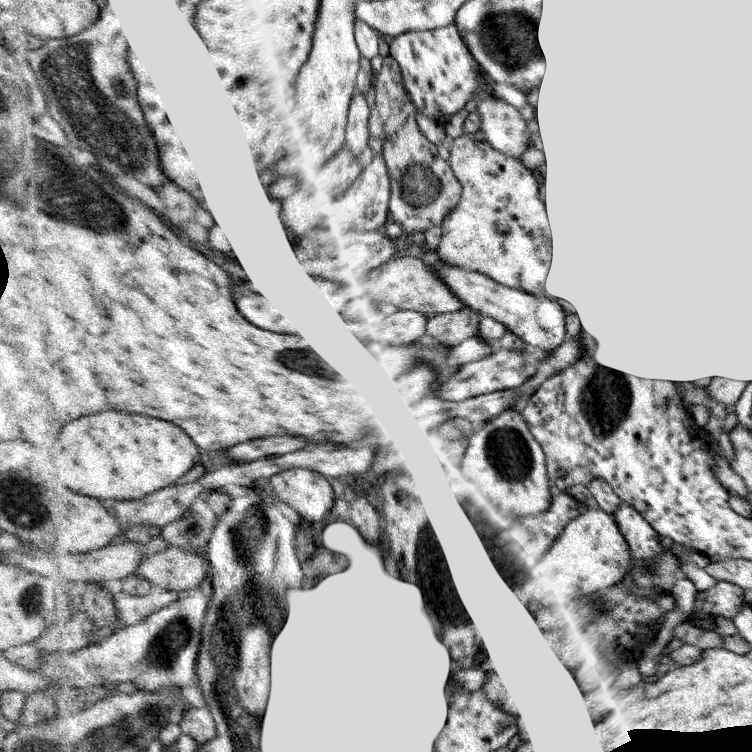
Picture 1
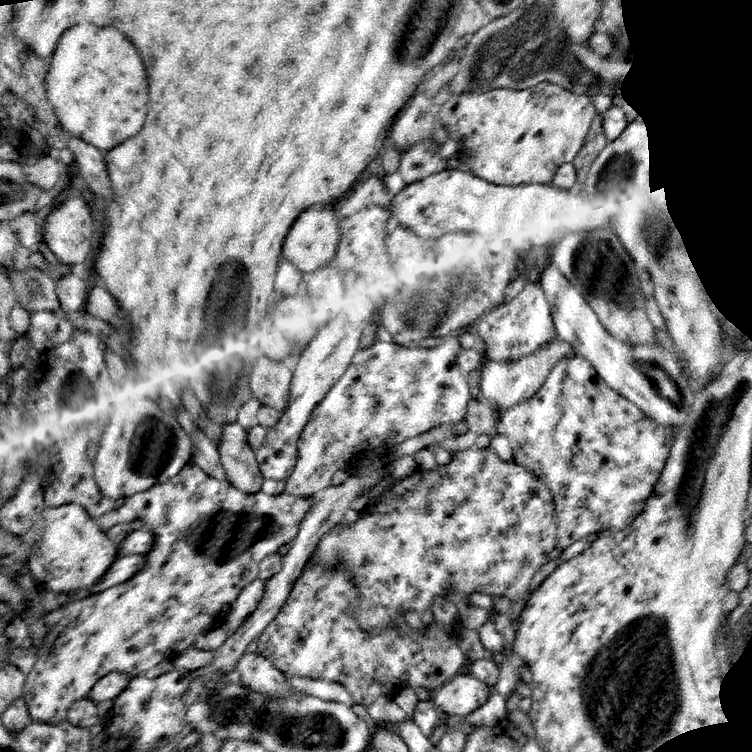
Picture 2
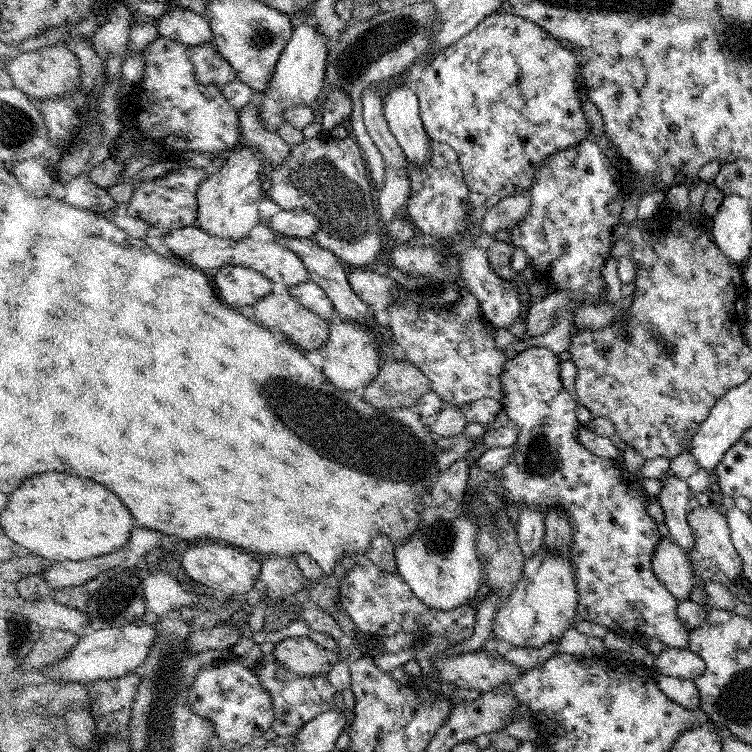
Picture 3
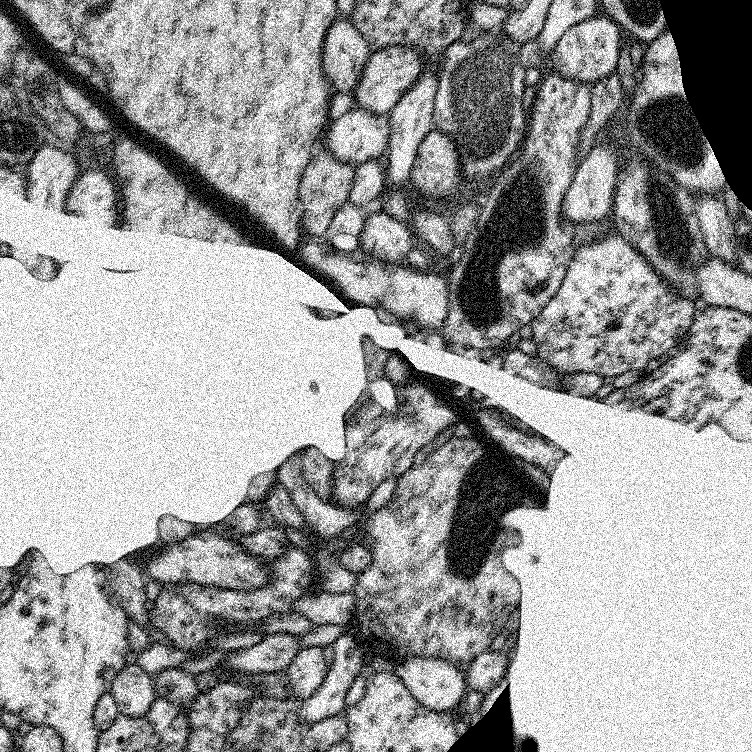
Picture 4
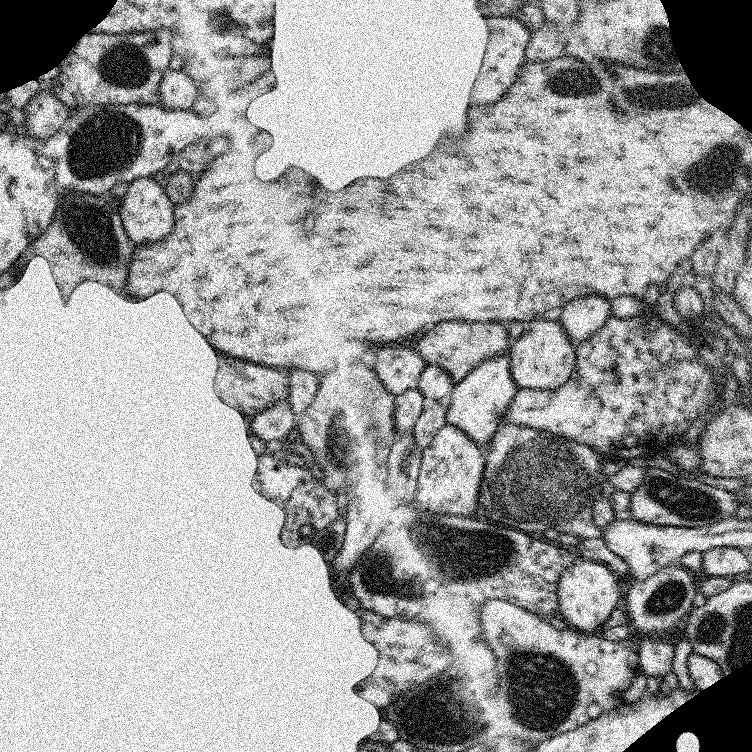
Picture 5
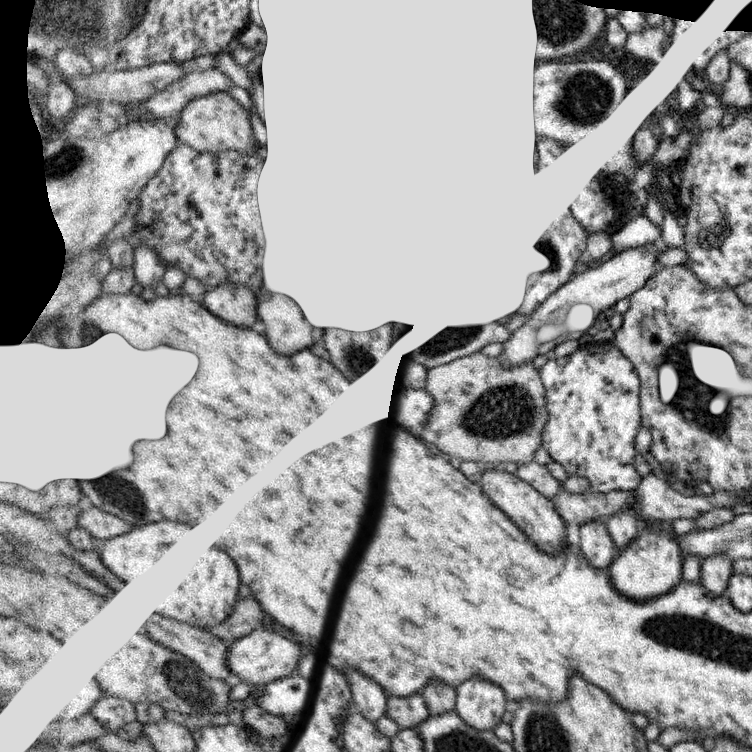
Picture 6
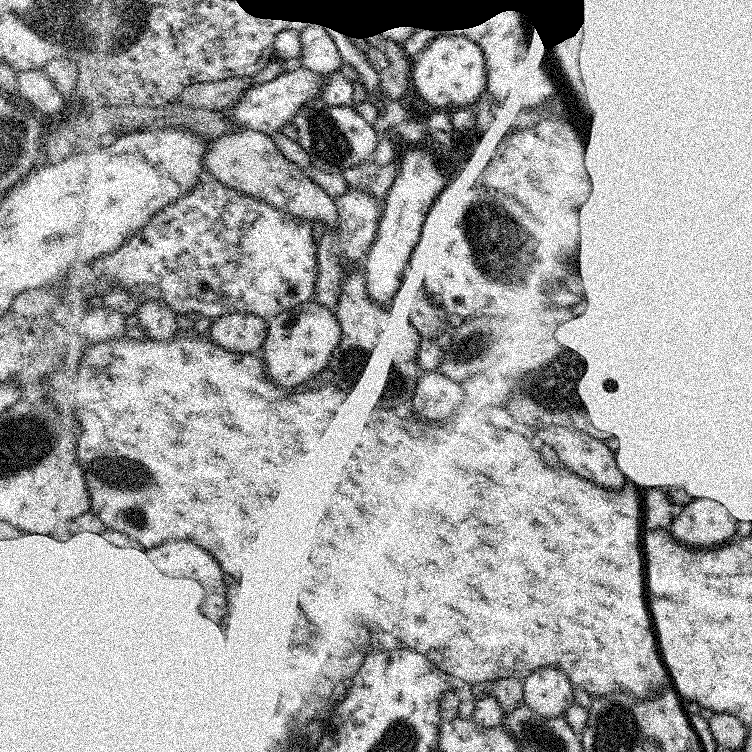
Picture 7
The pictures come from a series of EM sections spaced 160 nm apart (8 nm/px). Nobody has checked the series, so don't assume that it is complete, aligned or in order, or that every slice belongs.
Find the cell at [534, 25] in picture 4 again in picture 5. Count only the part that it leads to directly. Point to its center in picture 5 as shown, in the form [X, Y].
[647, 549]

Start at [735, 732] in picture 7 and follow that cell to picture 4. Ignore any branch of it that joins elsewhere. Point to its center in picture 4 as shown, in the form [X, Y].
[174, 686]

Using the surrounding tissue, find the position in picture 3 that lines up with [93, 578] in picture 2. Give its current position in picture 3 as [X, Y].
[554, 598]

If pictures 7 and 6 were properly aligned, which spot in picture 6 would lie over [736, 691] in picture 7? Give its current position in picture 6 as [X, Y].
[693, 724]

